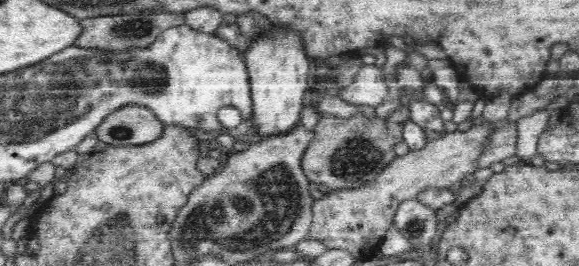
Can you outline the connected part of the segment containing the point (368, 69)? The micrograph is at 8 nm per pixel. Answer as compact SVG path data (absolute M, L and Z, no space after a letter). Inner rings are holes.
M378 63L364 64L358 70L353 82L335 93L348 103L375 108L386 99L388 86L384 81L382 69L378 68Z

